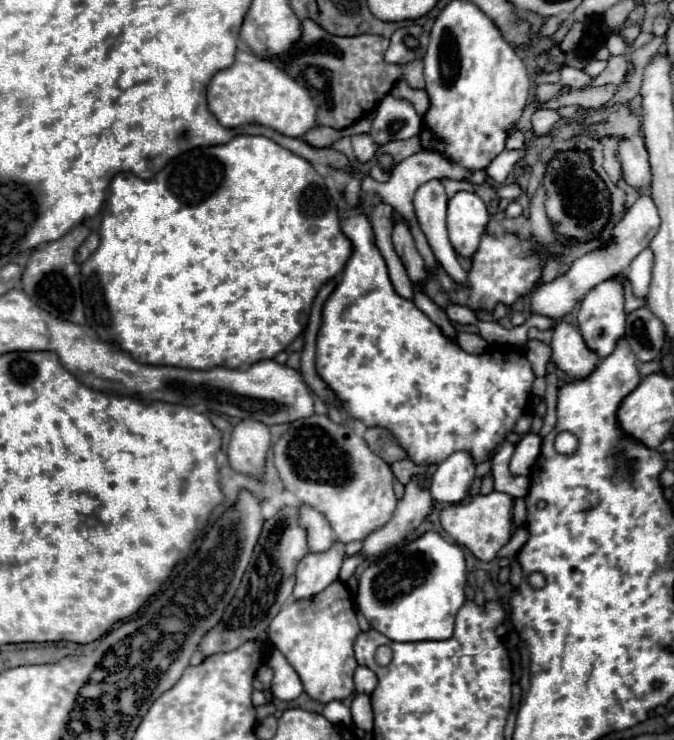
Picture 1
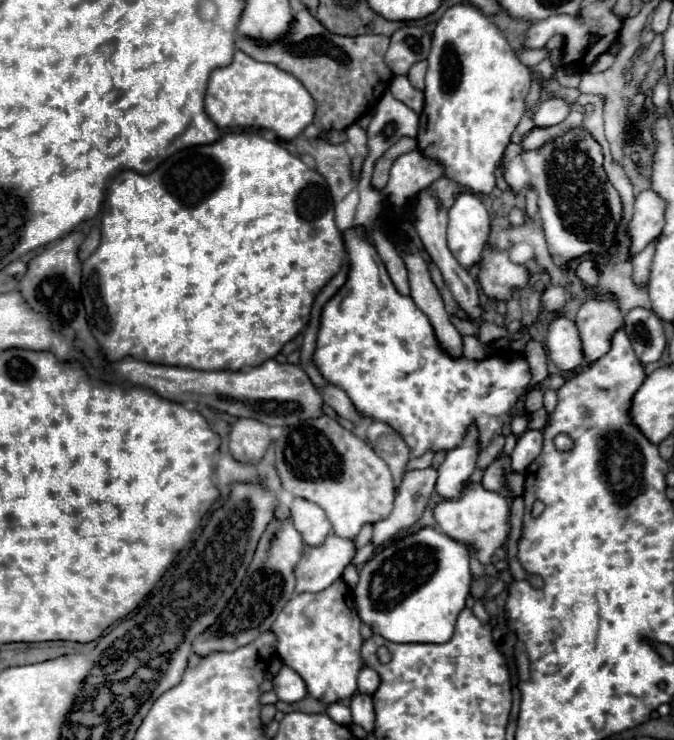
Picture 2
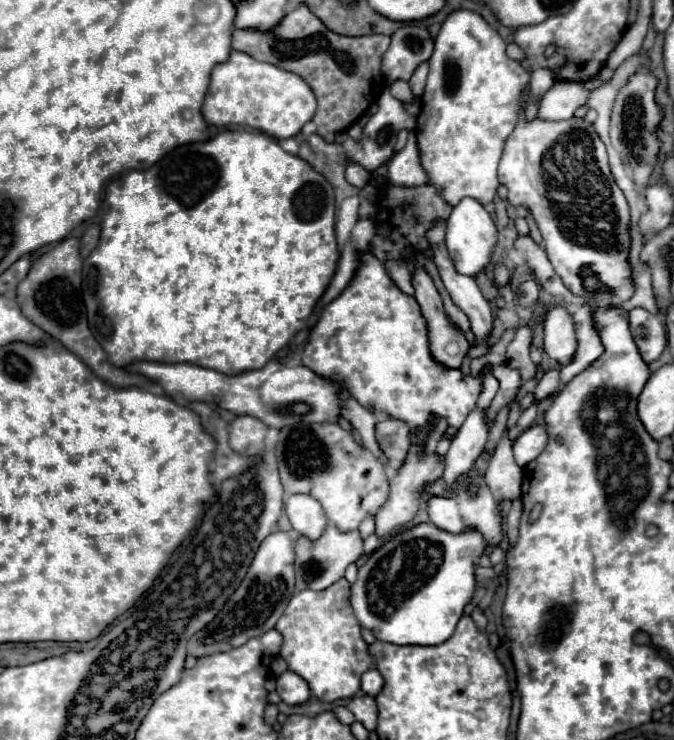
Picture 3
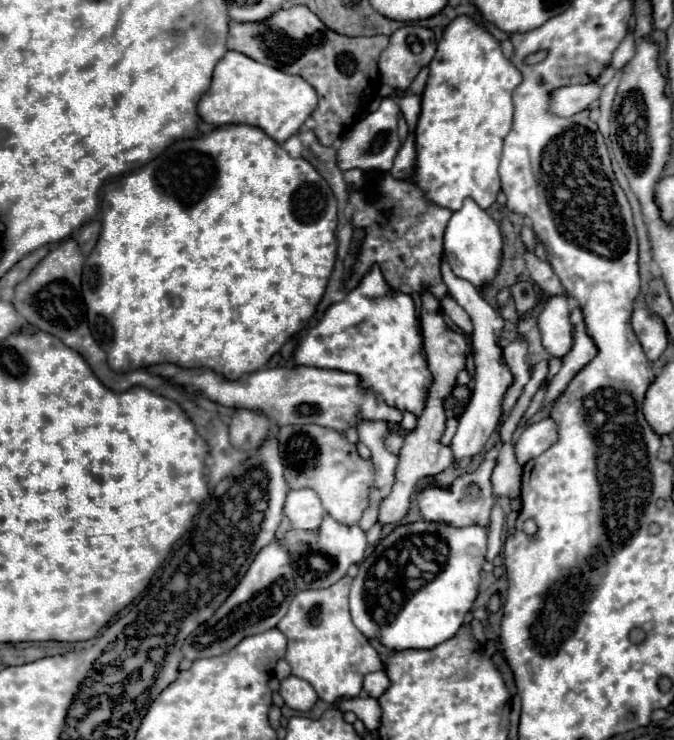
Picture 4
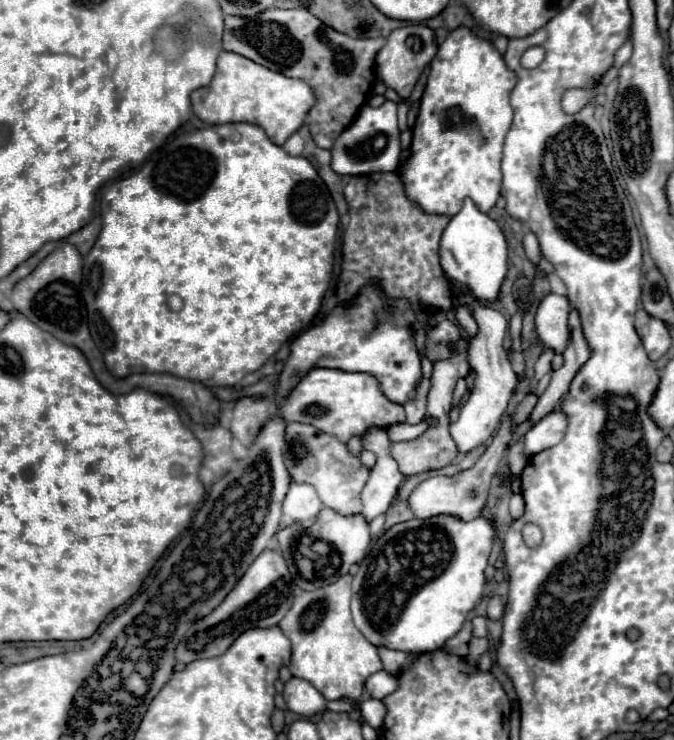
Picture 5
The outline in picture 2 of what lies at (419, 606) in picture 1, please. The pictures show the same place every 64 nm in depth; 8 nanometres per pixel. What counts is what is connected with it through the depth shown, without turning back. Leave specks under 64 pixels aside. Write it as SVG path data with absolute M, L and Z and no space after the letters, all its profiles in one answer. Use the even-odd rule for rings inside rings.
M426 526L384 546L360 568L354 604L374 634L398 644L442 644L452 638L454 624L470 594L472 548Z

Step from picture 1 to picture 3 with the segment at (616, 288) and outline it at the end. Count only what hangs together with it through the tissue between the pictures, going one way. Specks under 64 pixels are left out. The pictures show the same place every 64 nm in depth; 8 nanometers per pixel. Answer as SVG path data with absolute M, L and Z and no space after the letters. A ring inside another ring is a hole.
M584 304L574 312L572 318L574 318L574 326L576 326L578 348L574 352L572 362L560 368L560 386L568 384L576 374L586 370L604 352L604 346L592 326L592 308L588 304Z

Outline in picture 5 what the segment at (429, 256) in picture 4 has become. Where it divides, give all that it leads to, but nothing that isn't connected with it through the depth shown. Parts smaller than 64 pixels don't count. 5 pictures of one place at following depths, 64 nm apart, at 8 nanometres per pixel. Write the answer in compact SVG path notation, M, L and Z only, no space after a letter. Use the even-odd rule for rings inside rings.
M374 172L366 176L352 176L344 190L344 196L348 202L350 220L342 238L342 262L340 262L340 276L338 276L338 286L336 286L338 304L342 306L352 304L364 286L374 284L380 288L380 292L386 298L408 300L414 314L424 312L424 310L434 316L440 312L442 314L450 312L454 306L454 300L438 262L438 242L450 218L430 216L430 214L424 214L420 208L416 208L406 198L404 186L396 172Z

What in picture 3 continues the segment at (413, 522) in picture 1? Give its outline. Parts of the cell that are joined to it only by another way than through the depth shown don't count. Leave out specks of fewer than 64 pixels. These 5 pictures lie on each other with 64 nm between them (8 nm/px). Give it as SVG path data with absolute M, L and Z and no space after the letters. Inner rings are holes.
M412 442L402 468L396 470L394 478L390 480L388 500L380 506L380 512L376 514L376 534L388 536L388 534L392 534L392 530L410 522L418 512L420 492L426 488L426 484L432 484L434 480L438 480L442 476L442 472L444 472L444 458L440 458L438 452L432 452L432 454L426 452L426 442Z

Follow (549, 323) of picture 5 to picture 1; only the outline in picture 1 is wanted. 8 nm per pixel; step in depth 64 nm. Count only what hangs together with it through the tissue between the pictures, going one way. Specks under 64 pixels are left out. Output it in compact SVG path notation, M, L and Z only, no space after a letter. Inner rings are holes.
M560 320L552 328L550 348L552 348L552 362L556 364L556 368L560 368L572 378L588 376L600 362L600 358L586 348L578 328L564 320Z

